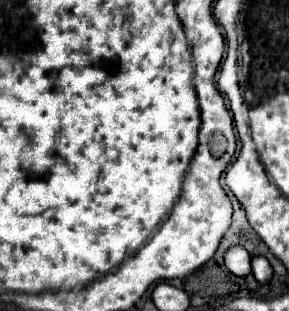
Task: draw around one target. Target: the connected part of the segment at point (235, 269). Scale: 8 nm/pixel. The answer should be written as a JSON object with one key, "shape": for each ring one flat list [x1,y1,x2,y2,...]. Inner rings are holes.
{"shape":[[232,246,226,252,226,268,234,276,248,276,250,274,250,254,242,246]]}

